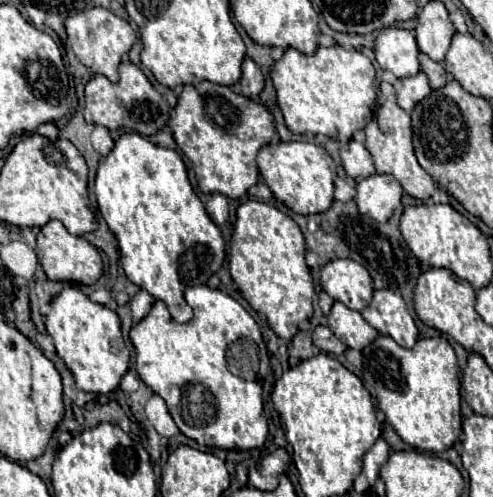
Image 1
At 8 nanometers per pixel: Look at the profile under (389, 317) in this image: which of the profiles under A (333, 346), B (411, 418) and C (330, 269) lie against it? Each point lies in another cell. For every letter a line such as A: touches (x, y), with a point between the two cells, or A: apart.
A: apart
B: touches (397, 342)
C: touches (369, 301)

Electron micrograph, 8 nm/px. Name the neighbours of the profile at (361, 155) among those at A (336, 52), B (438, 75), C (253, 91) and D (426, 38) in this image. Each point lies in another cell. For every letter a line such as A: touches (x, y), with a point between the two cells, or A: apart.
A: touches (348, 141)
B: apart
C: apart
D: apart

